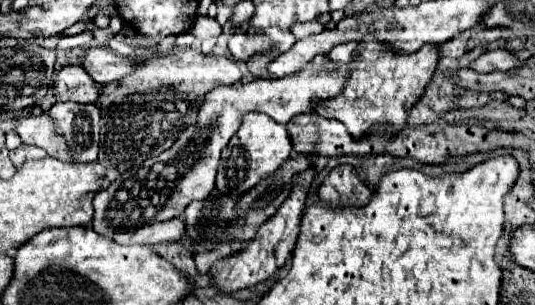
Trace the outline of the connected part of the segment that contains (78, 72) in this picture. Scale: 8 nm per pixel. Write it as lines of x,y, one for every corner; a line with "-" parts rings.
68,64
56,74
56,82
52,88
58,102
96,102
100,96
100,86
90,78
90,74
82,66

